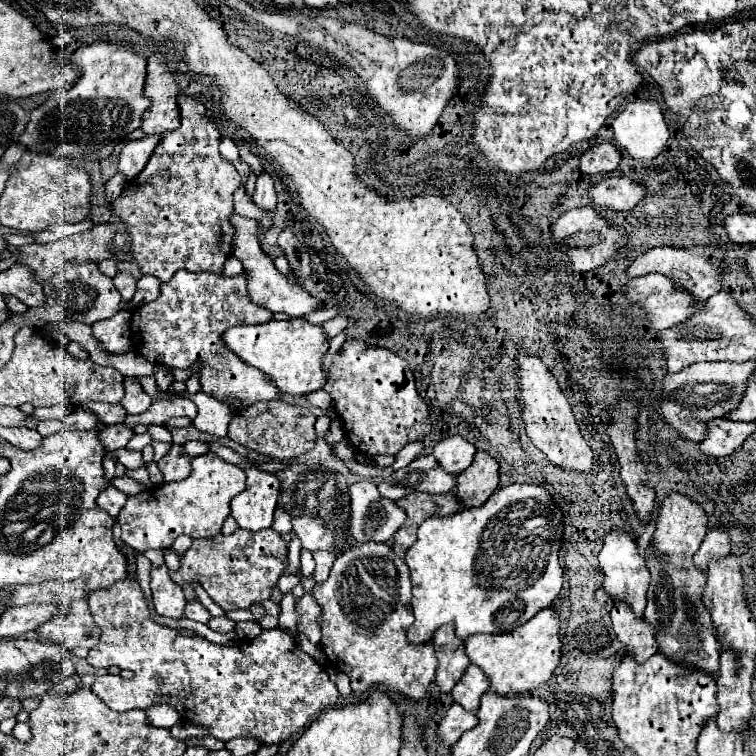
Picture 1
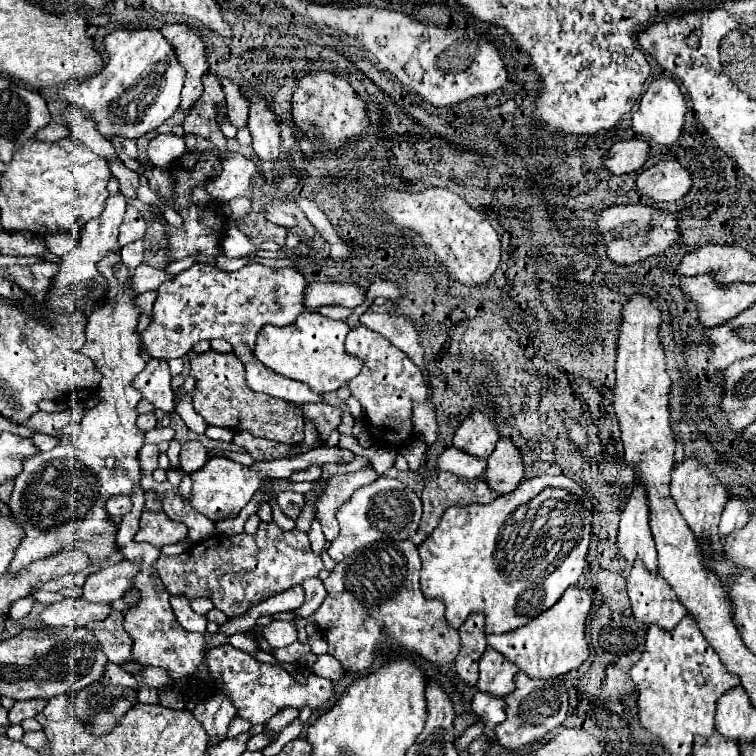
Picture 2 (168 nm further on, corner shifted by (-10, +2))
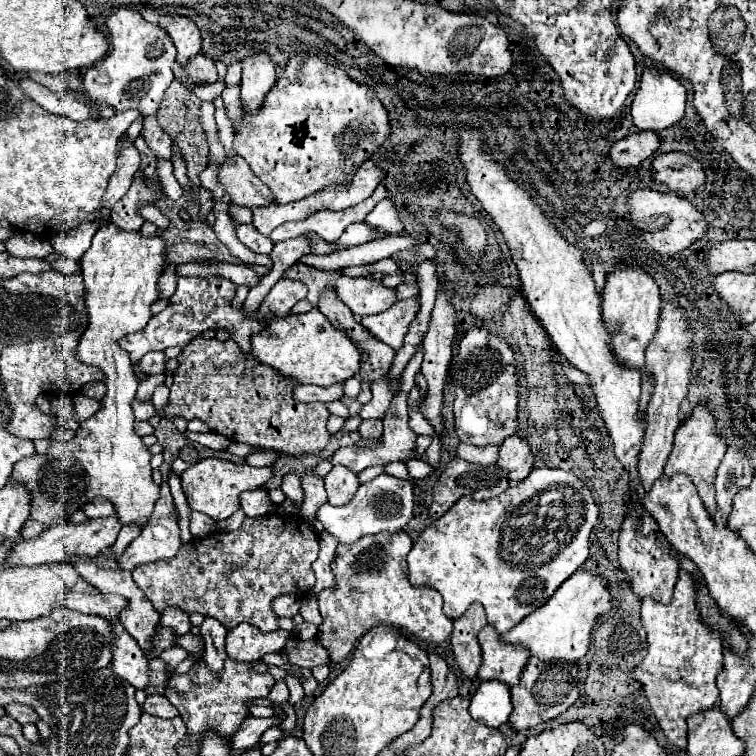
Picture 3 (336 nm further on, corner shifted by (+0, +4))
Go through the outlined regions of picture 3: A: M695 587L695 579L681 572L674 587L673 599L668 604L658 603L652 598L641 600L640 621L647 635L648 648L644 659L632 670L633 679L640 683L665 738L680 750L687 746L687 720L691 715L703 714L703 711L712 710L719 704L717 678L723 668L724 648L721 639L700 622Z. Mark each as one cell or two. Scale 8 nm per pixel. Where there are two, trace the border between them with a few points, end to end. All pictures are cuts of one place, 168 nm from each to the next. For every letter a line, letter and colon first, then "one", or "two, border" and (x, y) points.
A: one

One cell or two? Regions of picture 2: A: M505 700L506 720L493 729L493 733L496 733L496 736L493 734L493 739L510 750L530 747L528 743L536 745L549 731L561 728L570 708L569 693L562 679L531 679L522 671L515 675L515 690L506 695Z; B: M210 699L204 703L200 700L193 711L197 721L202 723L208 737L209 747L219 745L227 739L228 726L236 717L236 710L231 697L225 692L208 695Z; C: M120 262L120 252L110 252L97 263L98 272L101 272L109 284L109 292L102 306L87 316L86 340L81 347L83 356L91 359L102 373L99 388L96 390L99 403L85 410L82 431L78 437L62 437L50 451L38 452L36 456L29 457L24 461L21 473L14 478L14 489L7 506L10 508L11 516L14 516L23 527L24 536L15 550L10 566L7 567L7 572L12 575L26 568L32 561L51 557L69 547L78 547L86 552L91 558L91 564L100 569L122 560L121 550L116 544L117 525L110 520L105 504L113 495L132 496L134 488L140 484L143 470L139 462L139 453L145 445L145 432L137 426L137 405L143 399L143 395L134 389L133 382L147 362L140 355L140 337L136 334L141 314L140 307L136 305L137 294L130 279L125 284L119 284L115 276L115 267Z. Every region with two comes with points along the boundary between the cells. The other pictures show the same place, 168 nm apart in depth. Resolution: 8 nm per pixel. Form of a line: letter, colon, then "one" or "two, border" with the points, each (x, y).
A: one
B: one
C: one

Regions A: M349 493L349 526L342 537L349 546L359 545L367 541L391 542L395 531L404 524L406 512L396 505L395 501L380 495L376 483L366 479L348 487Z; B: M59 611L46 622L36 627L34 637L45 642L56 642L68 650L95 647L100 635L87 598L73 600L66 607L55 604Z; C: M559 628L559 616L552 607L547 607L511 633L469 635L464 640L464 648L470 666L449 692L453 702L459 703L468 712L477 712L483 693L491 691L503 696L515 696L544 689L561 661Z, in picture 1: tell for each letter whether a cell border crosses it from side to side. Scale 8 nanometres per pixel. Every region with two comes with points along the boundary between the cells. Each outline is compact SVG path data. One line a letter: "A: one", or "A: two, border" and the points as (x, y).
A: one
B: one
C: two, border (470, 664), (474, 664), (486, 676), (490, 684), (490, 690)

